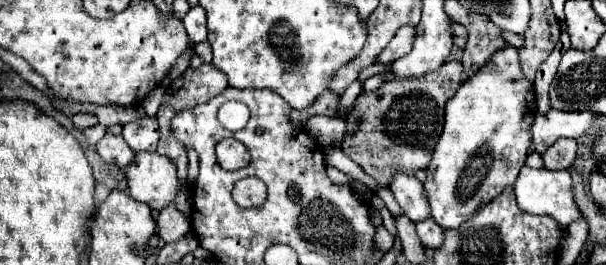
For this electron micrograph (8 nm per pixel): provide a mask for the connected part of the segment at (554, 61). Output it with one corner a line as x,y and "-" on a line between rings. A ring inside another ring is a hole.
562,32
556,48
552,50
550,58
546,58
546,62
538,68
536,72
536,80
534,80
534,90
536,90
536,110
538,114
548,114
550,110
550,104
548,104
548,86
550,82
554,80
556,76
556,68
558,68
558,62
562,58
562,54
570,48
570,38
566,32

